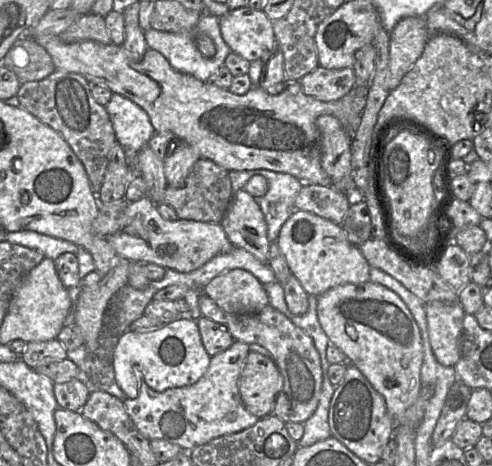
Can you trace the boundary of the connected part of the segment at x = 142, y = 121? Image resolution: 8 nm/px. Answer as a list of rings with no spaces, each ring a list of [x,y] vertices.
[[[112,93],[105,107],[123,149],[140,151],[155,134],[148,114],[127,97]]]

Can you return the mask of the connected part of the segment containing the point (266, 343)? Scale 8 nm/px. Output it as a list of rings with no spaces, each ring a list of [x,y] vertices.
[[[202,293],[199,308],[203,317],[226,326],[235,341],[258,344],[270,353],[283,377],[283,387],[273,408],[274,416],[286,424],[304,423],[313,415],[322,390],[322,369],[320,355],[310,336],[271,305],[258,314],[236,315],[224,311]]]

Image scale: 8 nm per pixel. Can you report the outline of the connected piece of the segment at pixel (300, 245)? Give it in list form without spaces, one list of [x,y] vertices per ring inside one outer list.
[[[295,210],[282,226],[276,242],[292,274],[308,295],[319,297],[339,285],[369,280],[370,265],[358,246],[349,242],[340,225],[326,218]]]

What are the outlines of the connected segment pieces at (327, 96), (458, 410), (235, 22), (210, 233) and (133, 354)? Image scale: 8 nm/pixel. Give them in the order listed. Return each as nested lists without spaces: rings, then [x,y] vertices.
[[[318,66],[299,82],[306,95],[323,102],[331,102],[341,99],[354,88],[356,76],[351,67],[325,69]]]
[[[456,380],[451,386],[431,437],[433,448],[451,439],[457,426],[466,418],[471,393],[472,389],[460,380]]]
[[[248,5],[230,10],[220,19],[220,30],[225,43],[234,52],[249,62],[260,60],[263,54],[270,53],[277,44],[273,21],[262,10],[254,10]]]
[[[149,197],[129,202],[121,218],[120,228],[107,237],[118,257],[129,261],[153,263],[181,273],[192,272],[219,254],[234,247],[221,224],[194,220],[164,219]]]
[[[181,318],[154,332],[125,331],[112,352],[115,380],[126,398],[136,399],[142,383],[156,392],[190,386],[207,371],[211,357],[206,352],[197,320]]]

